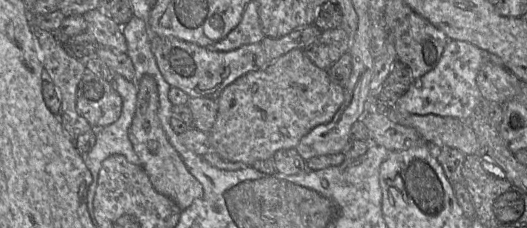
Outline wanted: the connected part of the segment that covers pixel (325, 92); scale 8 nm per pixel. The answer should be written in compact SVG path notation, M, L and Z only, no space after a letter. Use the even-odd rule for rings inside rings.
M292 49L264 68L249 72L229 84L217 99L218 112L208 133L210 151L230 162L246 166L260 160L273 159L279 149L296 148L299 141L314 127L329 123L344 101L344 87L334 83L326 70L318 68L302 49Z

